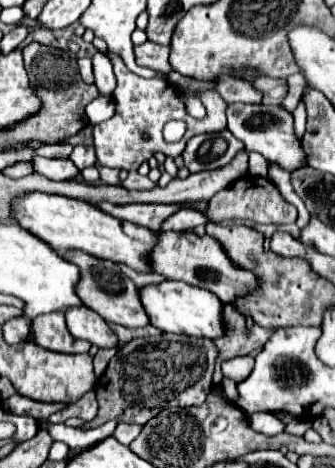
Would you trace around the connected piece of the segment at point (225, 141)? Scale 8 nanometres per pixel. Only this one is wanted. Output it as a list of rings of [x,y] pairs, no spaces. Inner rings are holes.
[[[222,130],[216,134],[200,134],[190,138],[182,158],[190,172],[216,170],[226,166],[242,148],[244,144],[238,138],[234,138],[228,130]]]

